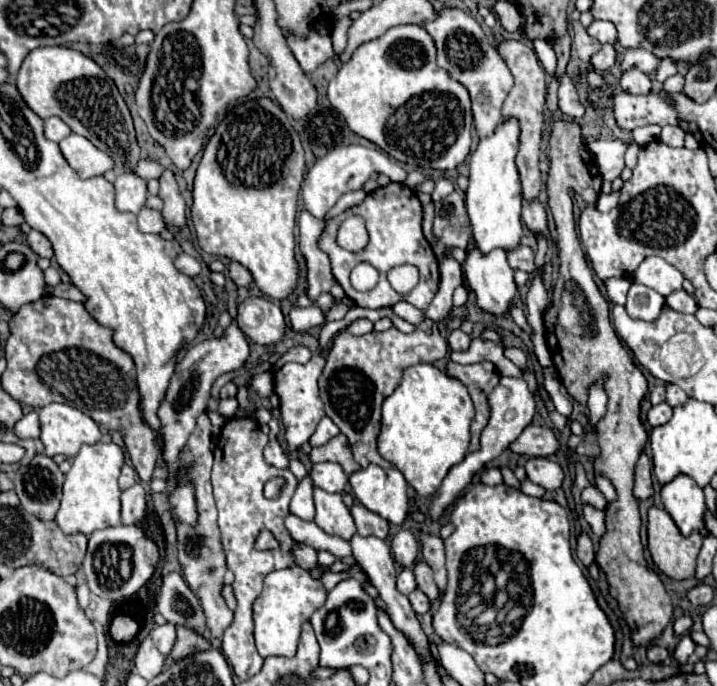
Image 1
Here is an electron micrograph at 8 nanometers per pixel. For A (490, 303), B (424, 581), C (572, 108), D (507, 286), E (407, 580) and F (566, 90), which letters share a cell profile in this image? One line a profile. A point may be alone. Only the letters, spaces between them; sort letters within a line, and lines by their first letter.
A D
B
C F
E

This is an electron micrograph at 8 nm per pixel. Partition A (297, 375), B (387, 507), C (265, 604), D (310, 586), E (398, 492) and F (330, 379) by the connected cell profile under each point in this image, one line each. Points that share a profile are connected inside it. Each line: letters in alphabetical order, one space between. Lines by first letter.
A
B E
C D
F

